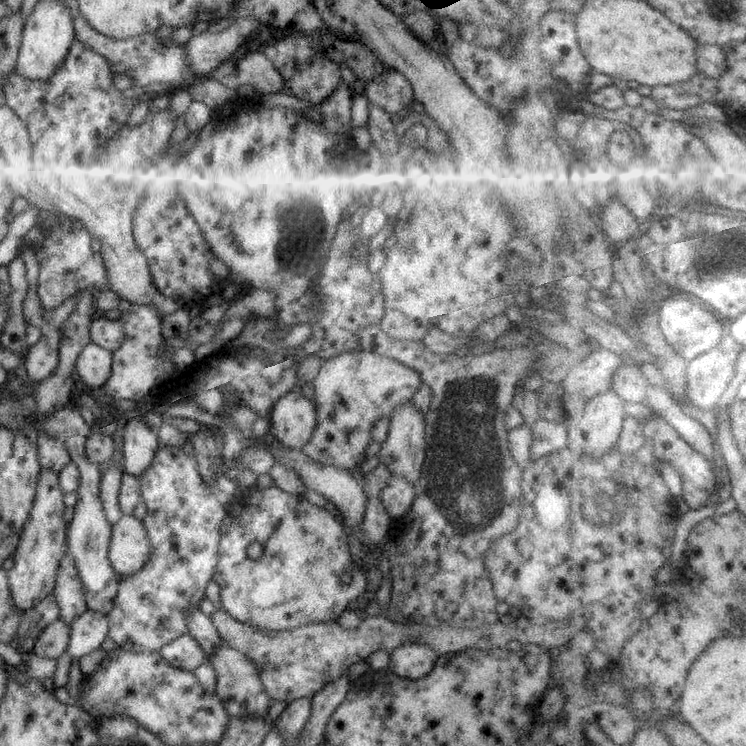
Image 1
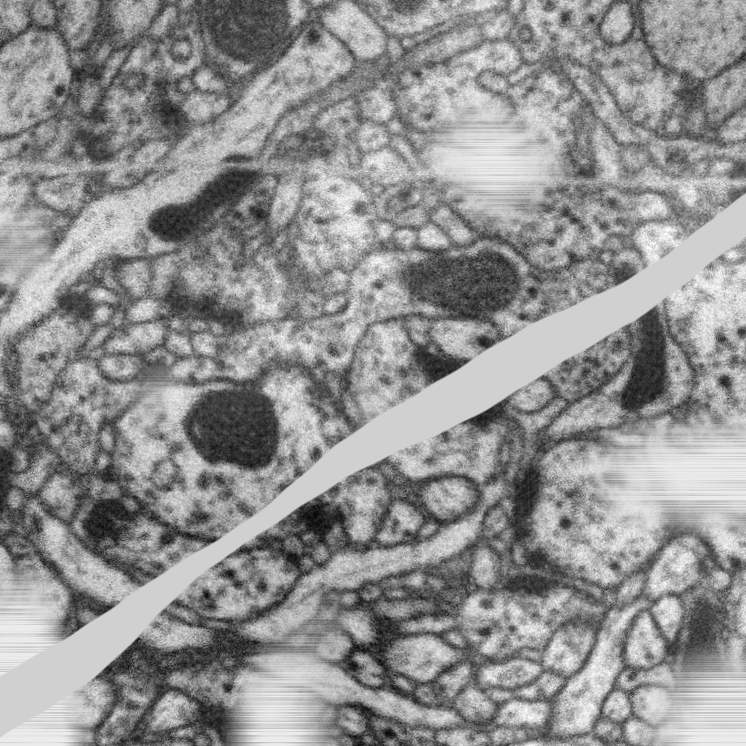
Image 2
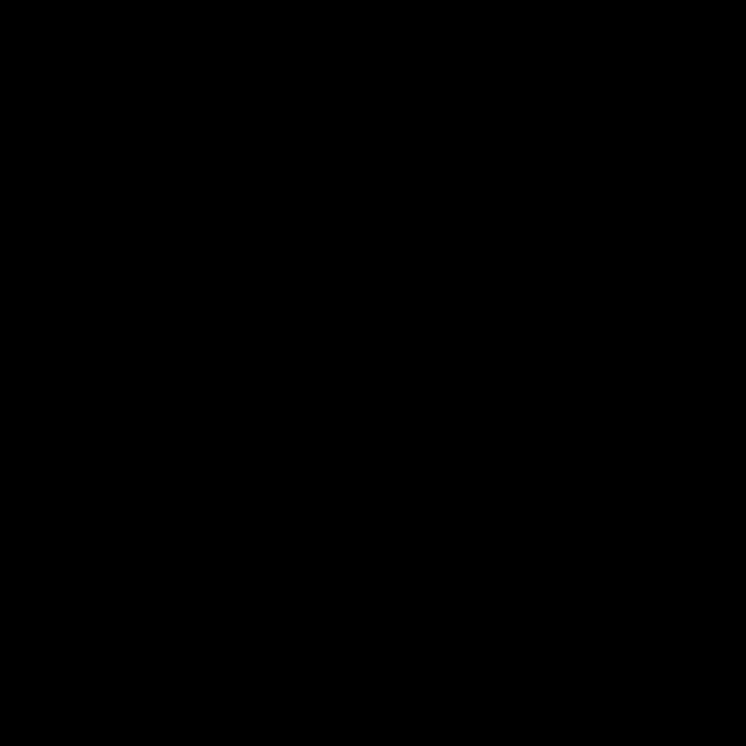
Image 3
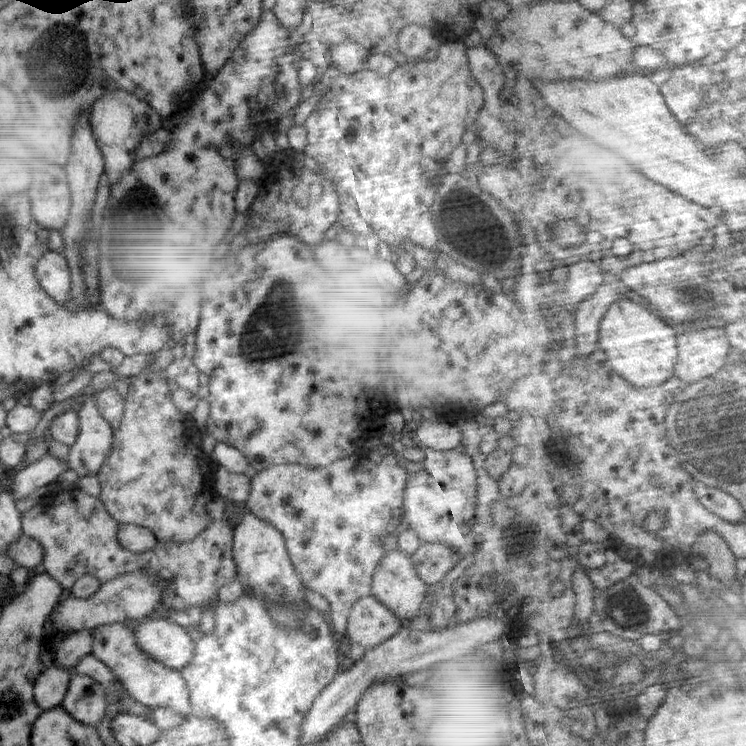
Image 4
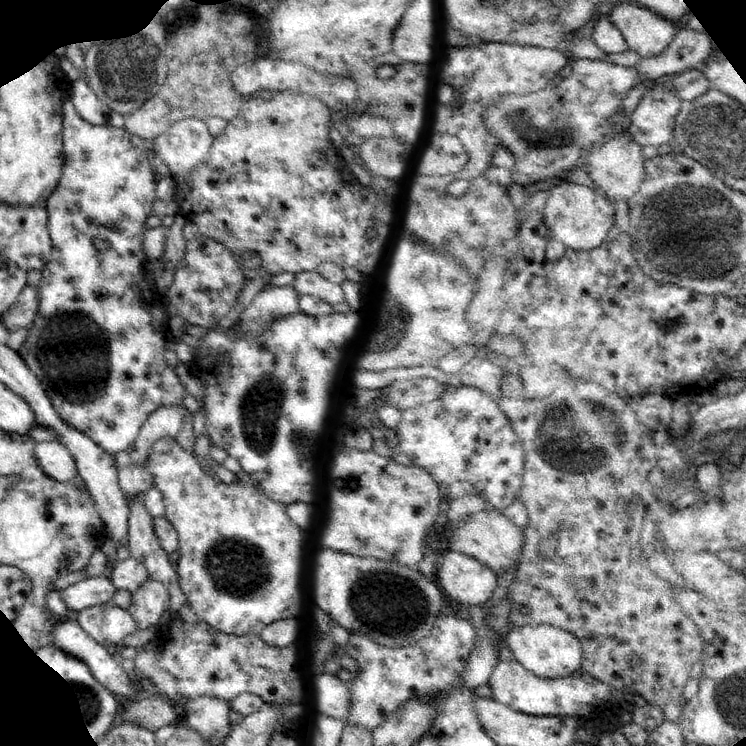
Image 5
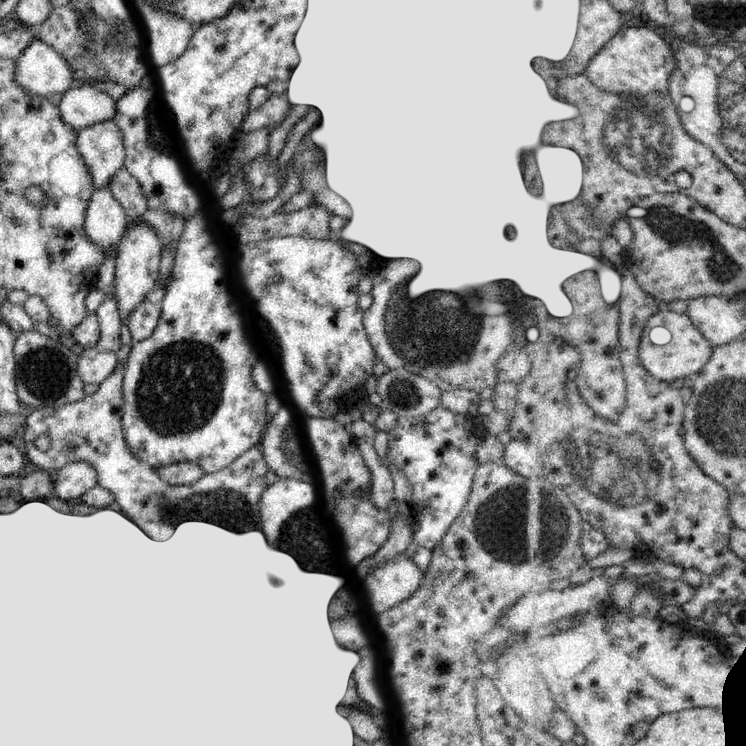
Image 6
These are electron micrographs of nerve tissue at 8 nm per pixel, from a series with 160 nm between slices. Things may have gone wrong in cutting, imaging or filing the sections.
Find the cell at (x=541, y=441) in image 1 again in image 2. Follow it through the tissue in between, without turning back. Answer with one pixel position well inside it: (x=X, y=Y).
(x=444, y=218)

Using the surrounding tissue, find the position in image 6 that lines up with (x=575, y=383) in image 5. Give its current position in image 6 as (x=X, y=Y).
(x=545, y=475)

